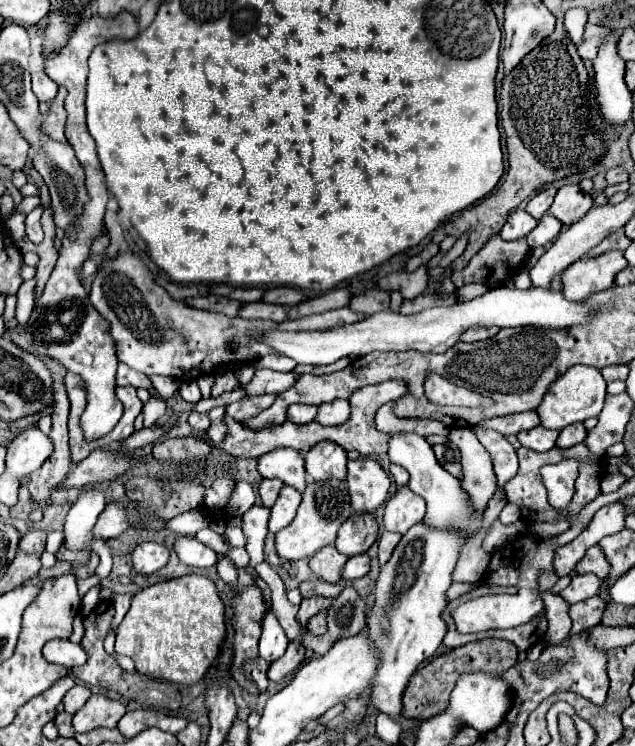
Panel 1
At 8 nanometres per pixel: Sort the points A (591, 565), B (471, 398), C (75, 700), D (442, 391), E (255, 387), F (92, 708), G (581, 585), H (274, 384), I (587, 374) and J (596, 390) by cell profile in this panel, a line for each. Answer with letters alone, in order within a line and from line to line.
A
B D
C
E H
F
G
I J

